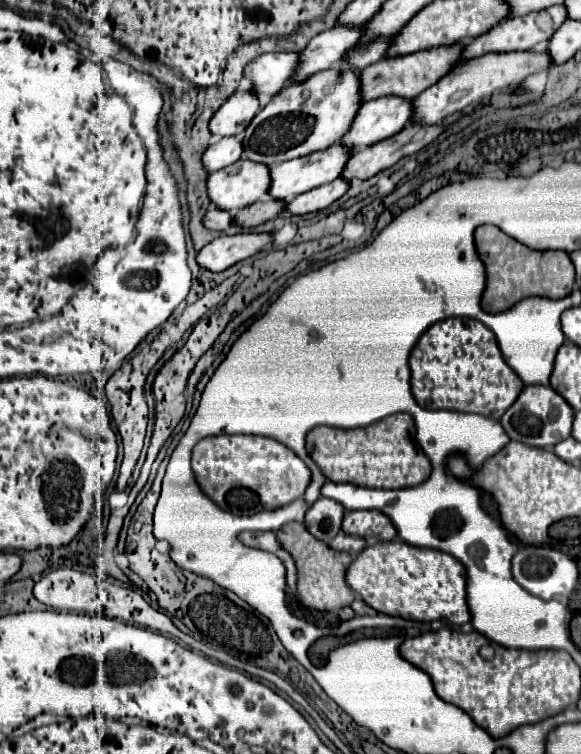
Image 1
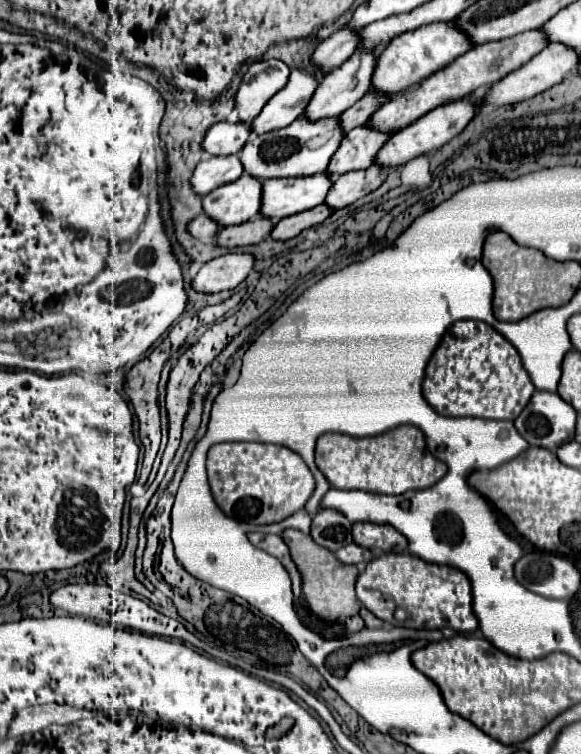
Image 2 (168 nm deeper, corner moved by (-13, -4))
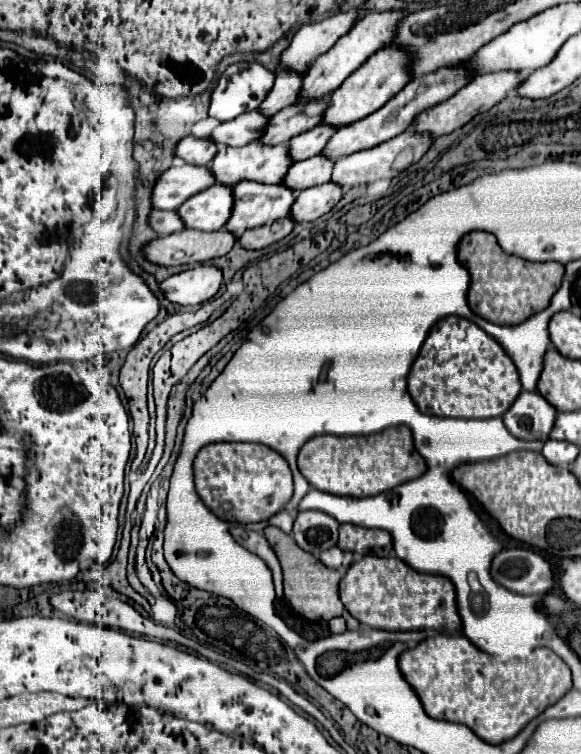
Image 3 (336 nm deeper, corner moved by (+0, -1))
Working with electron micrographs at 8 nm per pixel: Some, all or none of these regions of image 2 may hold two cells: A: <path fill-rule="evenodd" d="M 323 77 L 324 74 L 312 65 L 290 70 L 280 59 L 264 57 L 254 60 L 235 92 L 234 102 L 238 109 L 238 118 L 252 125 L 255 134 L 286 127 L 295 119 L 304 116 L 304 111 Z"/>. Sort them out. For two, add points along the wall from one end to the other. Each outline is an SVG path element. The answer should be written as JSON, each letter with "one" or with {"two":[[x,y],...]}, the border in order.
{"A":{"two":[[290,70],[286,83],[249,123]]}}

